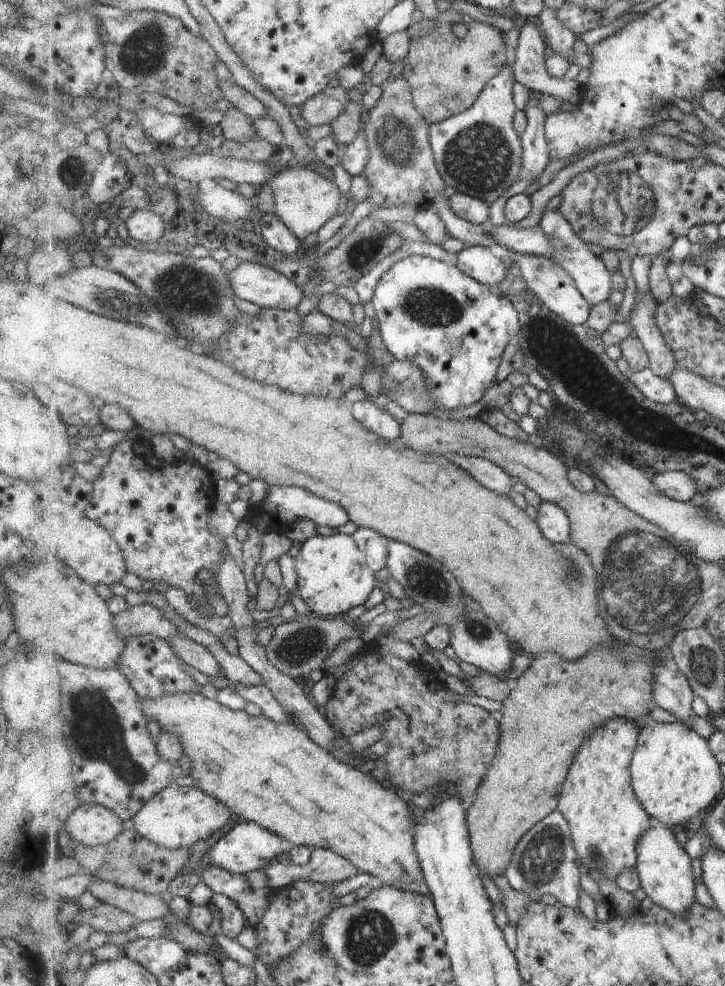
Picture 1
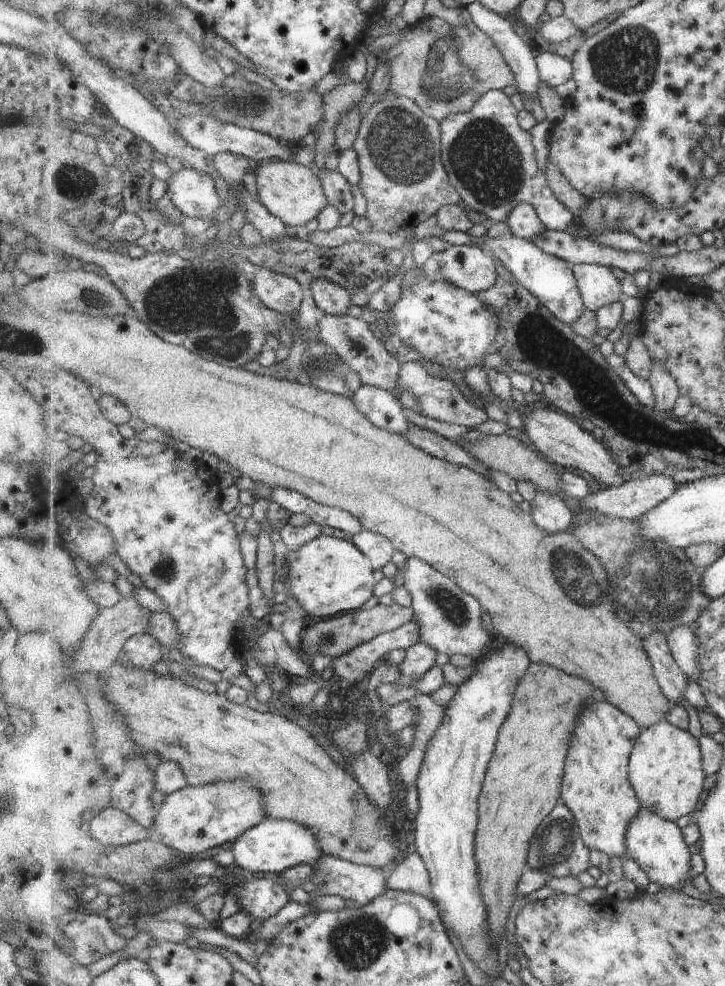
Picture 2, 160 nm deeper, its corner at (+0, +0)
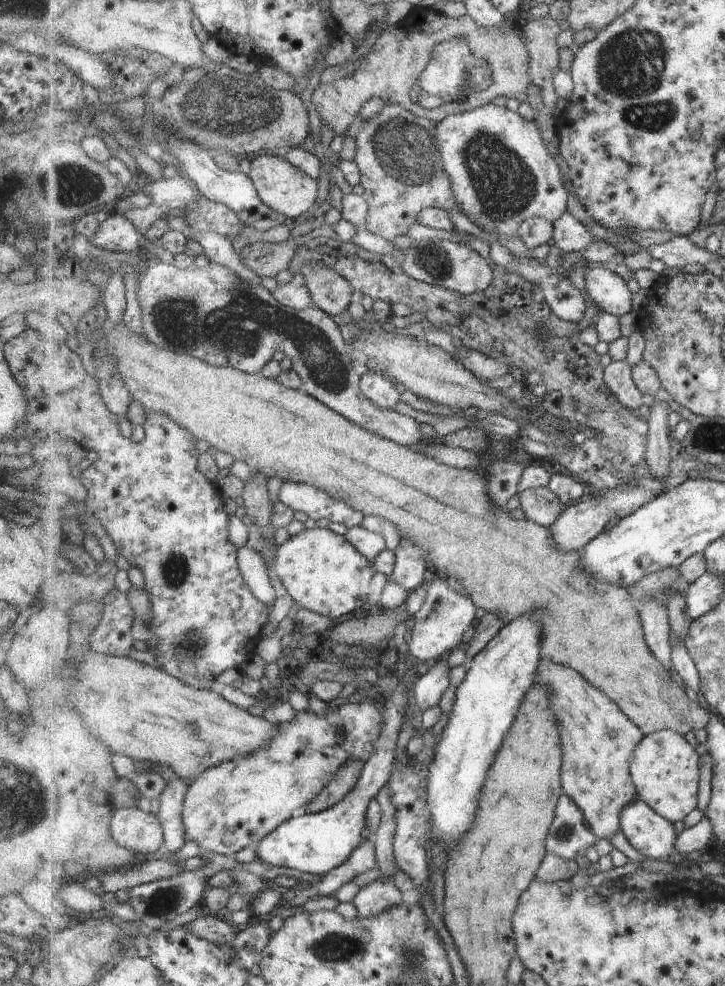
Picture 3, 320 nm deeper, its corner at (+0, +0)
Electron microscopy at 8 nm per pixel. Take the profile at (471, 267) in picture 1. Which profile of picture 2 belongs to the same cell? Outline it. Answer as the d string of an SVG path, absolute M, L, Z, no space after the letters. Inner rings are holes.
M448 245L437 254L440 274L469 293L489 290L498 277L498 261L477 246Z

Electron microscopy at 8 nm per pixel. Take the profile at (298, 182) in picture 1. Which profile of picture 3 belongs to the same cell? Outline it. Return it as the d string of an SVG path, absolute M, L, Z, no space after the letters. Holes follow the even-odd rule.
M259 154L251 159L249 176L255 183L261 200L286 217L297 218L303 212L310 212L319 196L317 181L285 157Z

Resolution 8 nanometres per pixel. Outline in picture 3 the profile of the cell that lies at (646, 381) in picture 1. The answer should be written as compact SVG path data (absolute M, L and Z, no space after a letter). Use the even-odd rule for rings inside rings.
M626 360L613 362L607 365L604 372L606 387L614 398L629 410L641 408L648 403L645 395L635 384L631 367Z

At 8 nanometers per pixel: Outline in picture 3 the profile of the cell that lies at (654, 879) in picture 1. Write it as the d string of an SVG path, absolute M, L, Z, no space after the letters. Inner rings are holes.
M643 799L630 802L620 815L627 841L645 858L663 861L675 852L675 826Z

